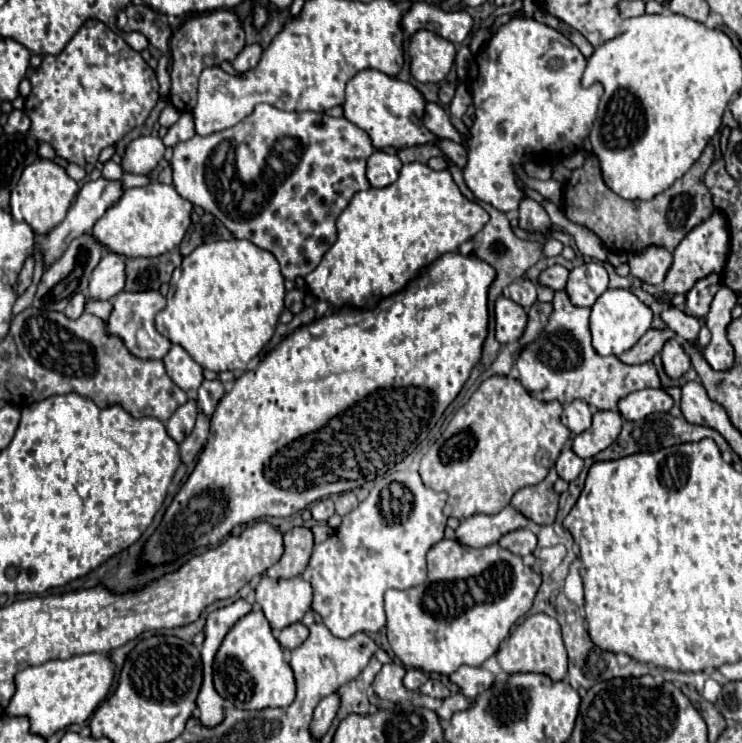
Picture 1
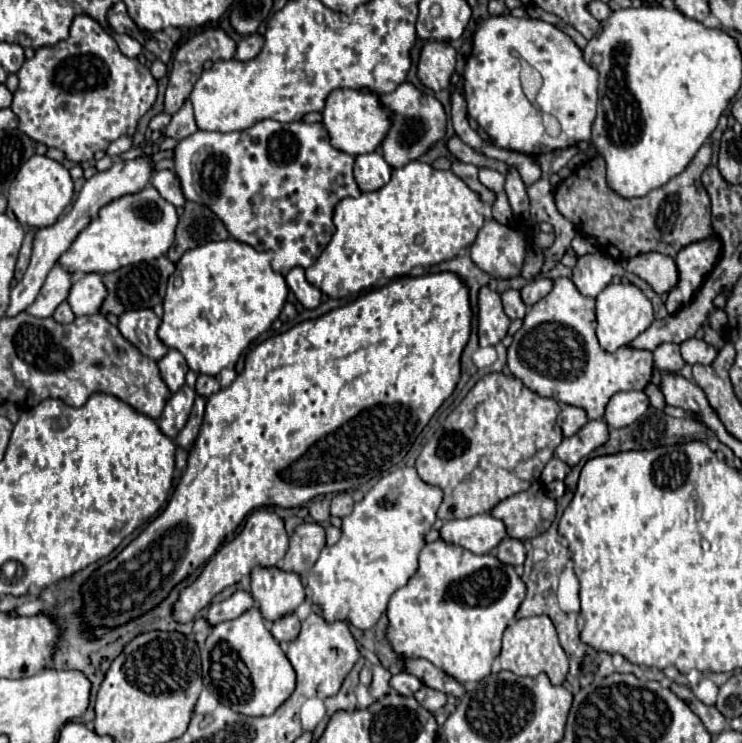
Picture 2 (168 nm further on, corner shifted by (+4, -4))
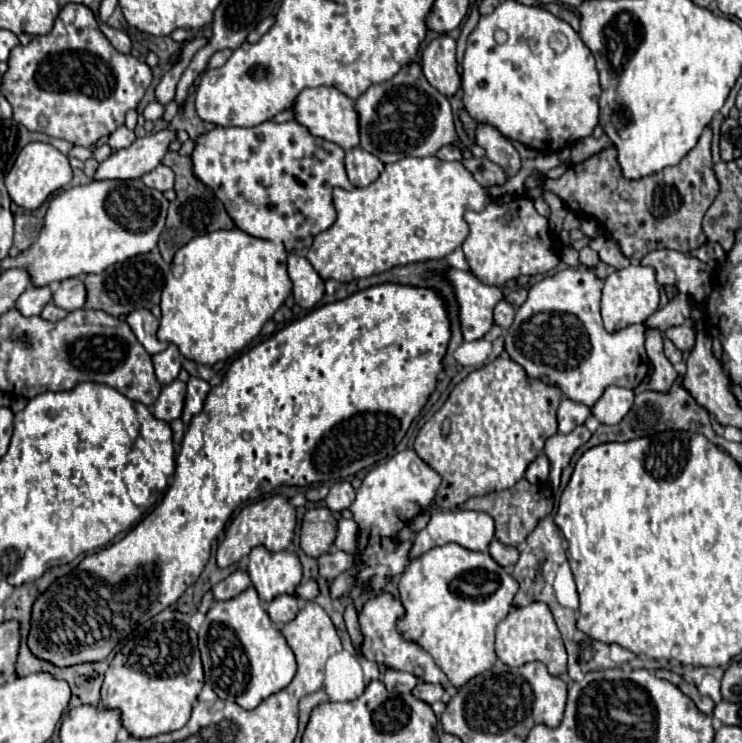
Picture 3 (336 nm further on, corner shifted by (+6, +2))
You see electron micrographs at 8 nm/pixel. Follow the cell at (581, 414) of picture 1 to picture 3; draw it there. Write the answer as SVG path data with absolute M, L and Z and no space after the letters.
M562 399L558 407L558 433L570 433L574 427L582 425L588 415L590 409L586 405L570 399Z

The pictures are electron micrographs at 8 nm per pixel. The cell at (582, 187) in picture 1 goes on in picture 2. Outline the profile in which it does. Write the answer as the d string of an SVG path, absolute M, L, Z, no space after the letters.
M702 145L690 165L680 175L672 177L664 187L654 189L640 199L624 199L606 185L604 159L592 157L556 187L556 207L576 225L578 233L600 241L598 249L612 255L616 261L648 251L674 257L684 245L712 235L710 199L700 183L700 175L710 165L710 159L710 145Z

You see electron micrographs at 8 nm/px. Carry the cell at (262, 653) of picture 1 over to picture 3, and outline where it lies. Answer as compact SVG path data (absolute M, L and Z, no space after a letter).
M252 585L228 601L214 601L214 605L208 609L206 619L198 631L198 649L202 653L206 683L216 691L220 699L234 701L244 709L254 709L268 695L284 689L296 675L294 653L288 647L280 629L276 629L276 625L270 621Z

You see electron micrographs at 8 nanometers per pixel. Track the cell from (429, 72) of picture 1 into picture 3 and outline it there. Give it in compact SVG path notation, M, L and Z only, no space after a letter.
M440 35L438 39L430 41L422 53L422 67L428 83L442 95L452 97L458 91L460 75L456 61L456 41L452 41L450 35Z

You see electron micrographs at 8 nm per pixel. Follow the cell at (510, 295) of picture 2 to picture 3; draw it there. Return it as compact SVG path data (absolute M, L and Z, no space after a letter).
M504 299L494 307L494 323L500 327L500 329L508 329L514 321L514 307L510 303L506 303Z

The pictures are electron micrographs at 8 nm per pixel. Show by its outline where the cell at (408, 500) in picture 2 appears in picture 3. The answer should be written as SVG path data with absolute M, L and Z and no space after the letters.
M404 449L390 457L384 465L374 467L362 481L360 489L356 491L356 499L350 505L350 511L354 513L354 521L358 523L358 548L360 557L348 555L342 551L336 551L334 555L322 555L318 559L320 563L320 575L332 581L336 575L340 575L348 567L358 567L358 585L368 585L368 589L382 591L384 585L390 581L390 577L400 575L408 565L408 551L412 542L400 541L398 531L408 525L418 513L426 511L436 497L436 489L440 485L440 475L424 463L414 449Z

